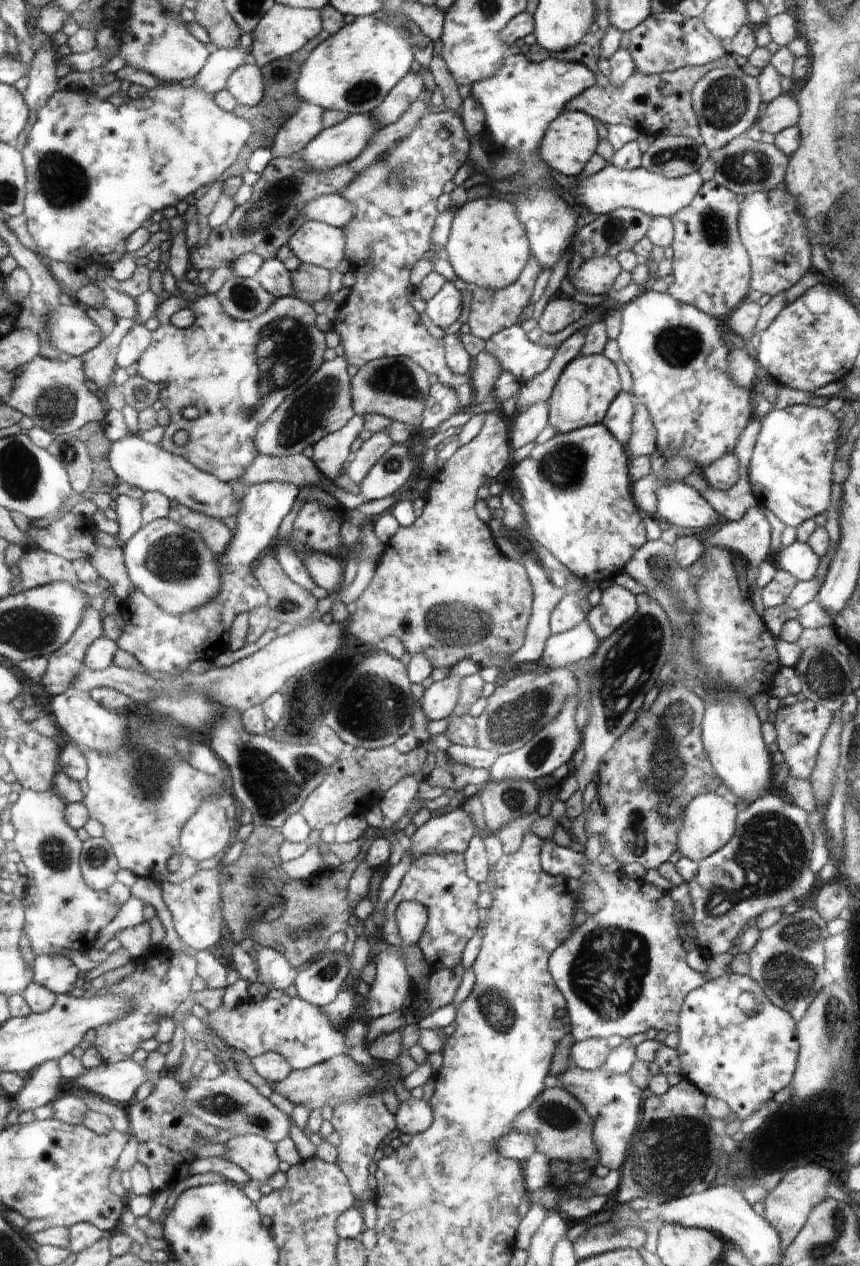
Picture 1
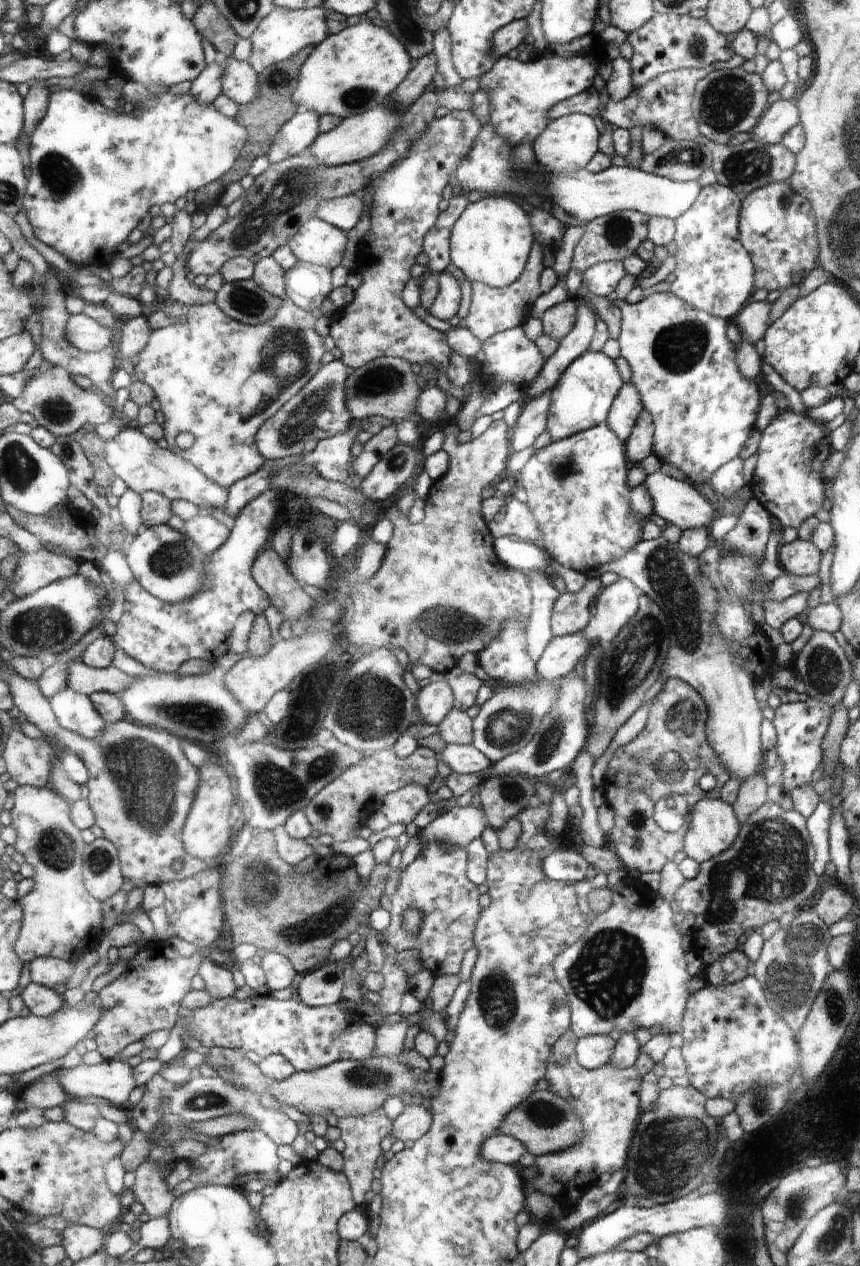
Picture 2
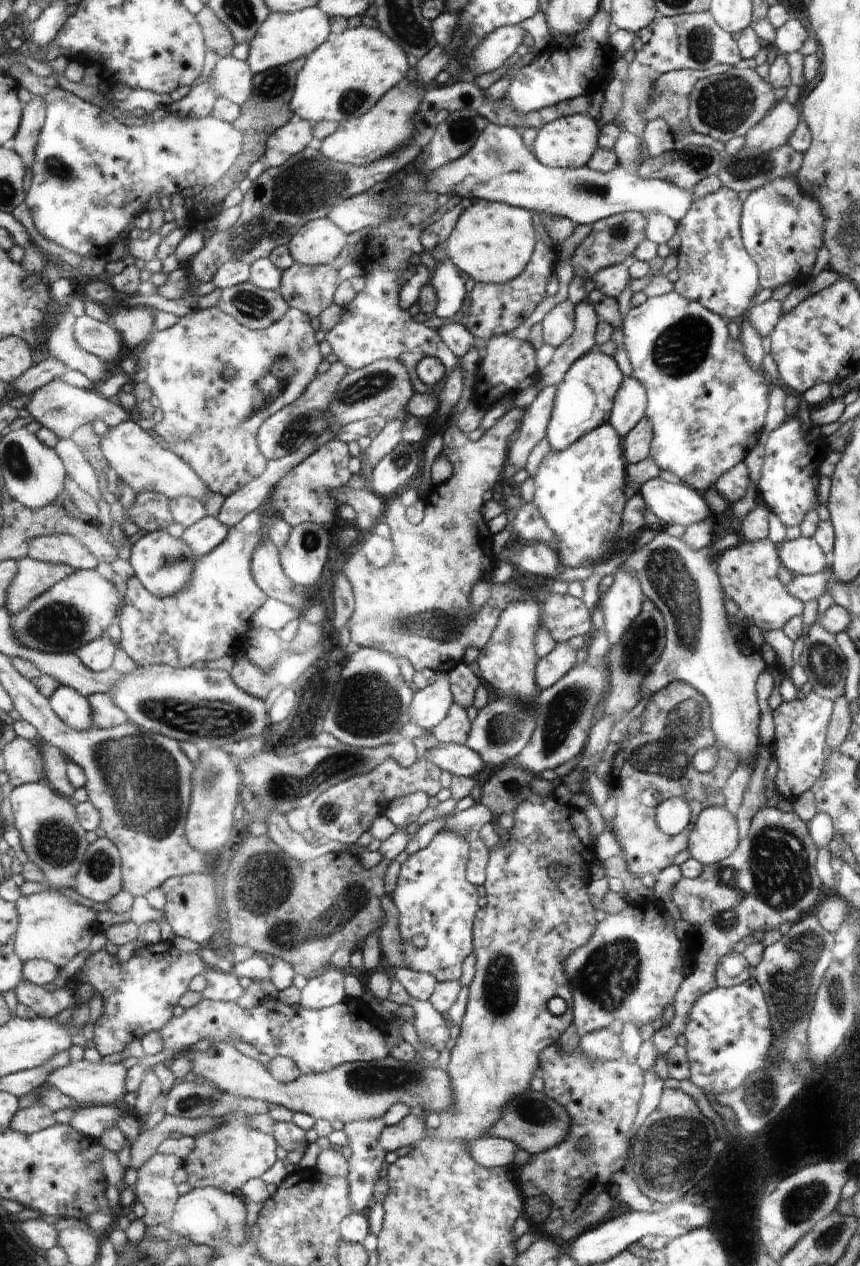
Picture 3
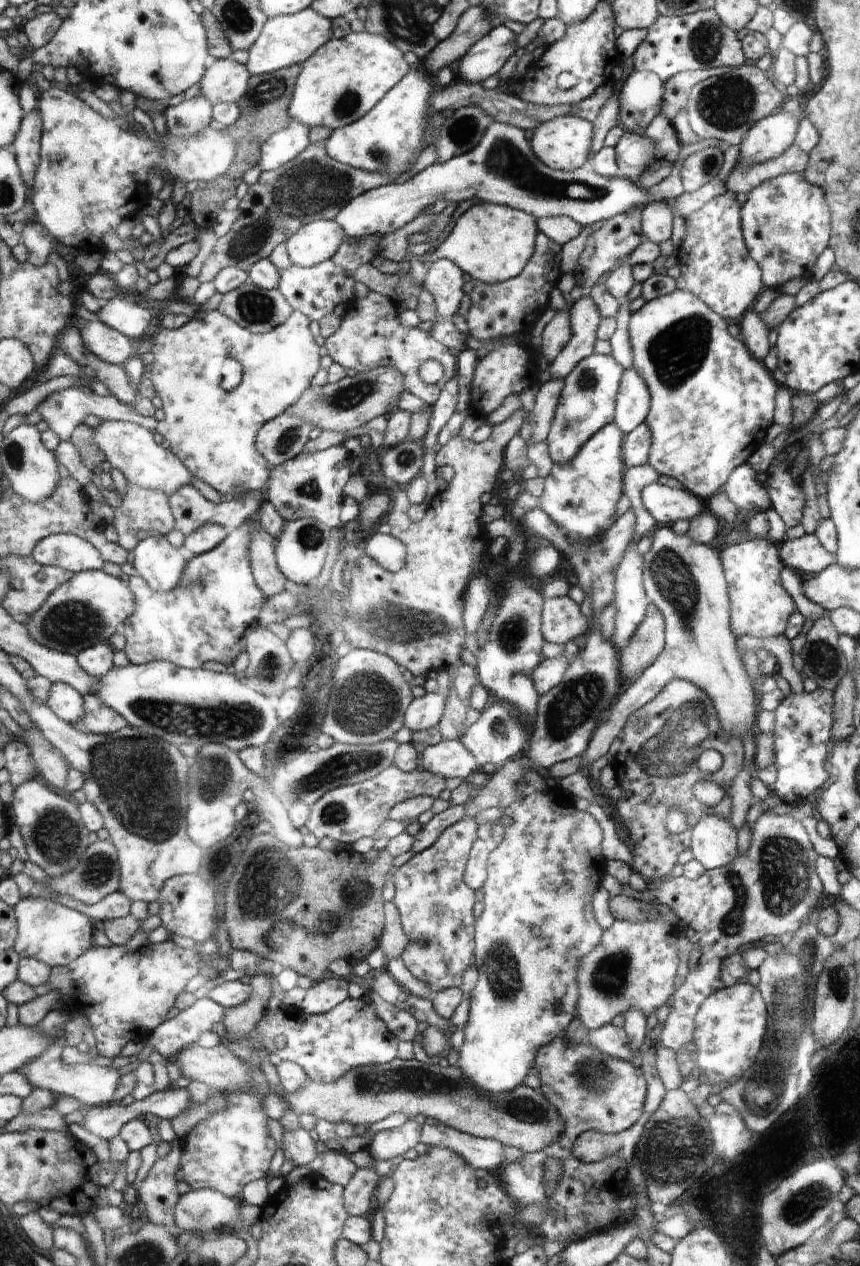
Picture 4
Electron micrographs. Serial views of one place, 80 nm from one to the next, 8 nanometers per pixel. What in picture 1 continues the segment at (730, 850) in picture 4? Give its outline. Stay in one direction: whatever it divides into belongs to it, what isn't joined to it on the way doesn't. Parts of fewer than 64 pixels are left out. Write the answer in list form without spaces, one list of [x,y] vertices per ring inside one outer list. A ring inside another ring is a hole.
[[[704,792],[694,797],[682,809],[679,831],[680,854],[699,863],[722,849],[737,832],[737,813],[734,803],[715,792]]]

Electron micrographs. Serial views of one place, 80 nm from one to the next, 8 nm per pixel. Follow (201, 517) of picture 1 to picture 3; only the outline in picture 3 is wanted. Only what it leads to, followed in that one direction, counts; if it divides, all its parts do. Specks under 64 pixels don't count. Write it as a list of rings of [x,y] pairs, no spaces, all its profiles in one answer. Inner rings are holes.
[[[206,516],[195,525],[189,526],[181,539],[199,557],[212,552],[229,534],[229,527],[221,523],[216,517]]]

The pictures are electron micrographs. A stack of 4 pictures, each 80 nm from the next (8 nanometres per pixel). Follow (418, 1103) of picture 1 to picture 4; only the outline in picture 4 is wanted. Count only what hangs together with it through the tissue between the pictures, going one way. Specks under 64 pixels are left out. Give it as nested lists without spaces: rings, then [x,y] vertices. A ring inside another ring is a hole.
[[[408,1119],[402,1126],[377,1132],[370,1142],[369,1154],[381,1161],[388,1161],[394,1156],[404,1156],[410,1148],[420,1141],[420,1125]]]

